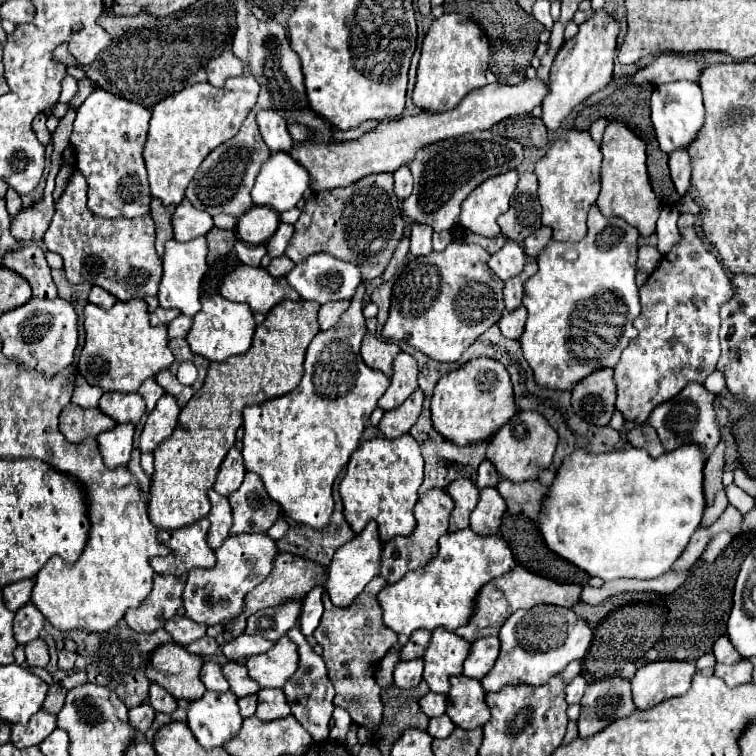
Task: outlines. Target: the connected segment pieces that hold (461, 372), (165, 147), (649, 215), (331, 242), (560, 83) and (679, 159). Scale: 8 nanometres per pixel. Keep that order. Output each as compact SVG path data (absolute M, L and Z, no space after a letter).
M472 358L462 368L444 374L434 388L430 412L432 426L456 446L486 442L486 438L492 438L492 434L516 414L512 382L506 366L492 358Z
M248 76L228 78L222 88L208 82L192 84L184 90L160 100L152 108L150 130L144 144L144 162L148 170L152 196L160 198L164 204L180 204L184 190L196 174L200 162L220 144L230 140L242 126L250 108L256 104L260 86Z
M610 122L602 140L602 190L596 200L596 206L604 216L618 216L632 224L640 236L652 236L656 230L656 220L660 216L662 204L656 198L648 172L646 172L646 142L632 134L624 124Z
M372 174L348 188L312 194L294 224L286 256L292 262L302 262L310 254L328 252L340 260L356 264L364 280L374 280L386 270L400 238L404 236L404 228L406 224L402 220L400 200L394 194L392 174Z
M600 10L600 12L594 12L592 16L588 16L588 20L584 24L580 24L580 32L574 38L564 42L564 46L556 54L552 70L550 70L550 80L548 80L550 92L546 94L546 98L542 102L540 118L548 130L558 130L562 126L562 120L580 102L584 102L588 96L604 90L610 84L618 30L620 30L618 22L610 14Z
M684 150L672 152L668 164L670 164L670 176L672 176L676 192L678 194L686 194L688 186L690 186L690 176L692 176L688 152L684 152Z

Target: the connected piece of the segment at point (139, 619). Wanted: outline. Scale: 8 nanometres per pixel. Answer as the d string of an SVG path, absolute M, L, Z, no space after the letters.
M156 574L148 598L144 600L144 606L138 606L136 610L126 610L124 620L126 624L136 632L154 632L164 626L168 618L176 614L178 608L182 608L182 590L184 584L178 576L172 574Z

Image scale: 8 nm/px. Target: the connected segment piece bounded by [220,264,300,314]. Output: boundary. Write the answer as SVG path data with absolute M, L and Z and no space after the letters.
M240 264L224 278L220 294L232 302L244 302L254 312L262 314L268 314L272 306L286 298L300 298L284 278L272 278L264 268L252 268L246 264Z

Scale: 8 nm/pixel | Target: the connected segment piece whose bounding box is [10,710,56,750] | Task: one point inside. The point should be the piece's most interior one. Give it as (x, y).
(22, 735)

